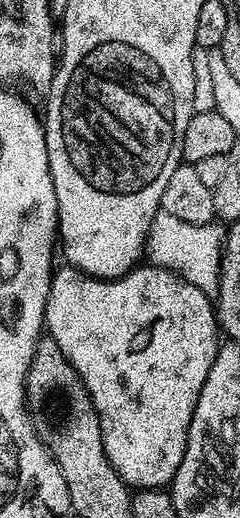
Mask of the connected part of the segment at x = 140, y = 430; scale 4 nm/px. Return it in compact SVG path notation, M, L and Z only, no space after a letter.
M63 266L60 272L58 269L51 277L49 298L43 315L46 335L53 342L57 342L57 346L61 346L61 354L65 354L65 358L69 358L73 370L77 370L77 374L87 387L87 393L91 395L91 401L101 422L101 442L105 446L105 454L109 458L113 470L117 470L117 474L131 490L166 489L170 485L171 479L177 474L177 470L181 466L181 458L185 454L187 431L191 425L193 410L197 406L197 398L201 394L201 386L205 386L205 378L209 378L209 366L213 366L213 358L218 354L221 343L219 321L215 318L215 305L212 297L197 290L197 286L185 282L175 272L170 272L168 268L143 267L136 266L116 280L97 280L94 276L85 275L78 268Z

